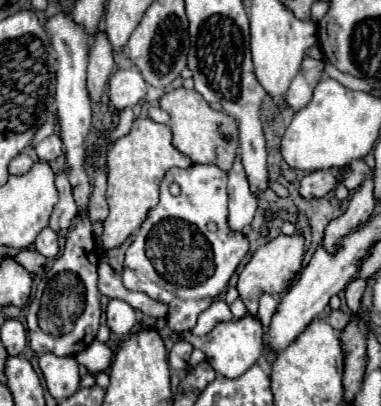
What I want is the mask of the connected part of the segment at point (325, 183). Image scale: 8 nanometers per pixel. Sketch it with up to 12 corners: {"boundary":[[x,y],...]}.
{"boundary":[[316,170],[300,180],[300,196],[322,198],[338,184],[338,176]]}

